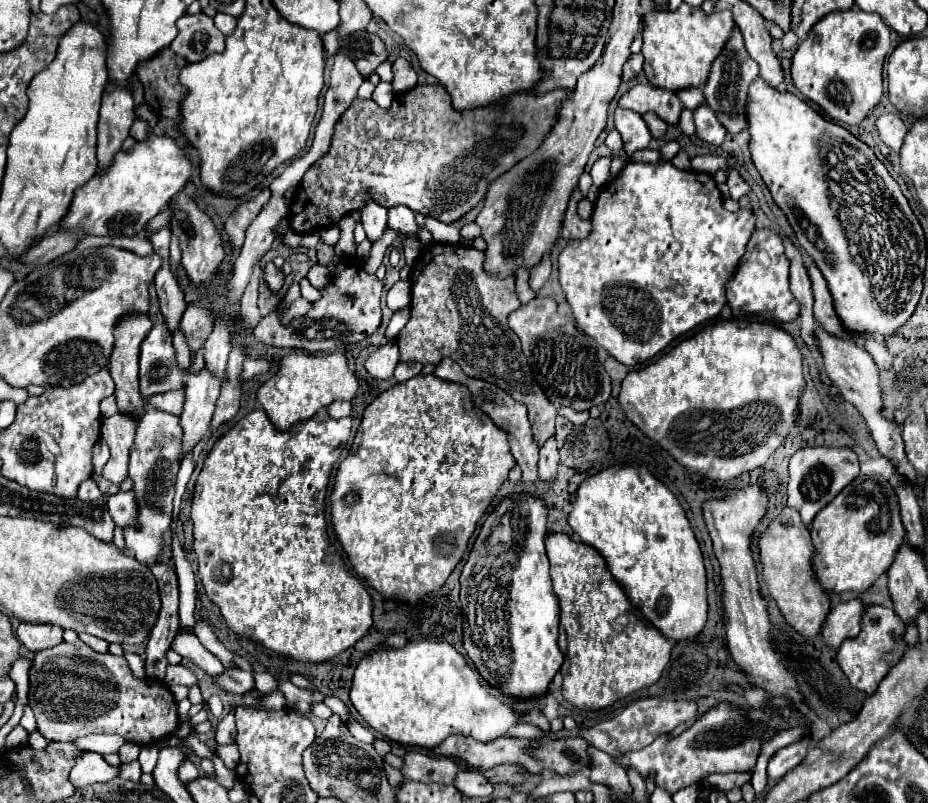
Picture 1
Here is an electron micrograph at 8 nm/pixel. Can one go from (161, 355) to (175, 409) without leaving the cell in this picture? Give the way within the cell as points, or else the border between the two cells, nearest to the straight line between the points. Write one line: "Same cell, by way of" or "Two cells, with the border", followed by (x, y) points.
Two cells, with the border (145, 399), (152, 397), (153, 395), (158, 395), (159, 393), (166, 393), (175, 389), (180, 389), (185, 384)

